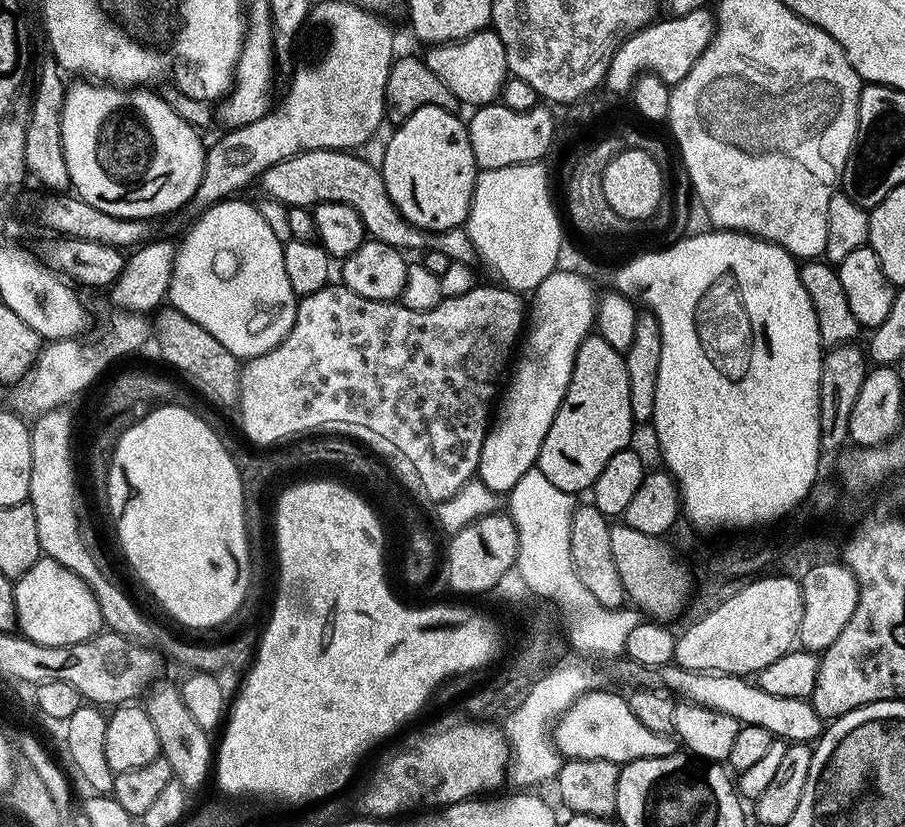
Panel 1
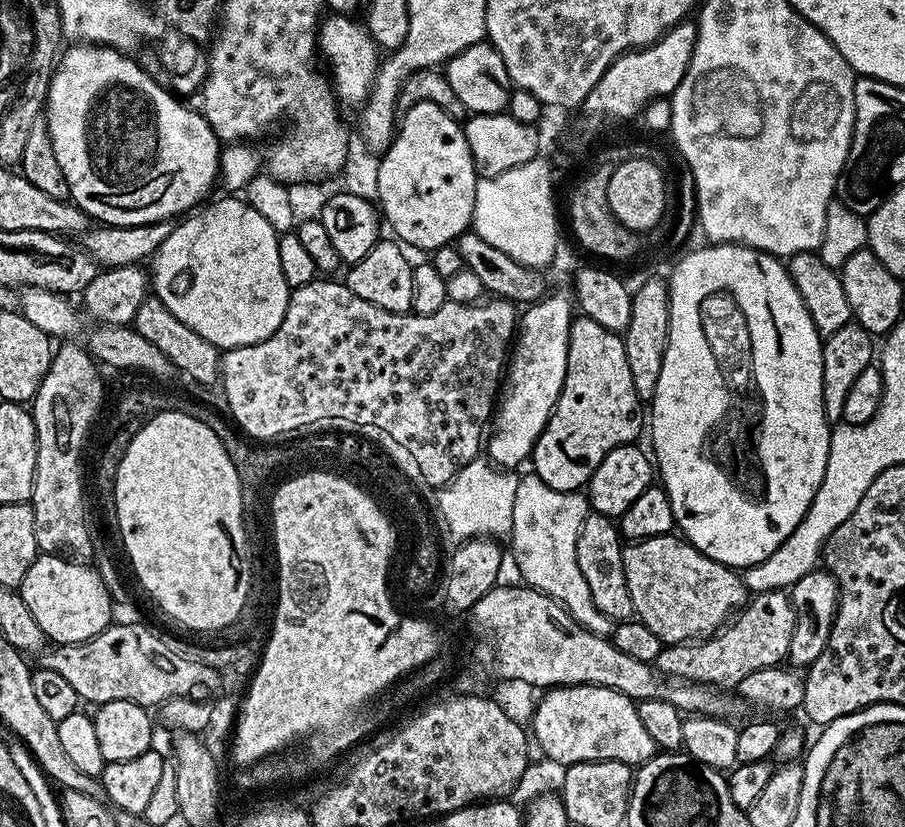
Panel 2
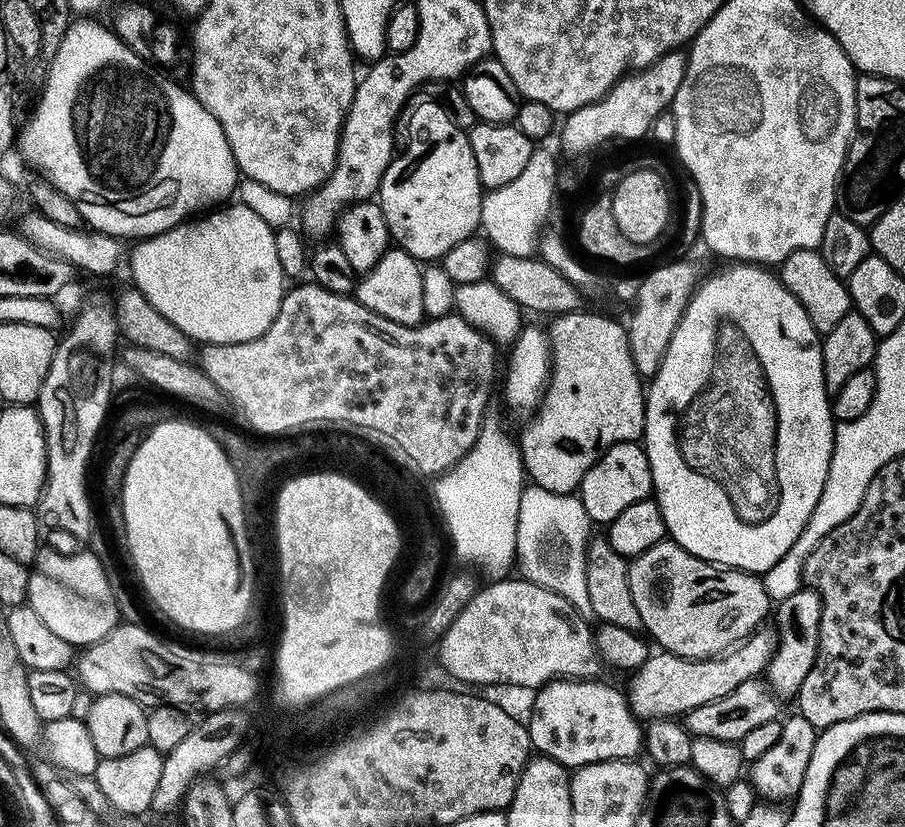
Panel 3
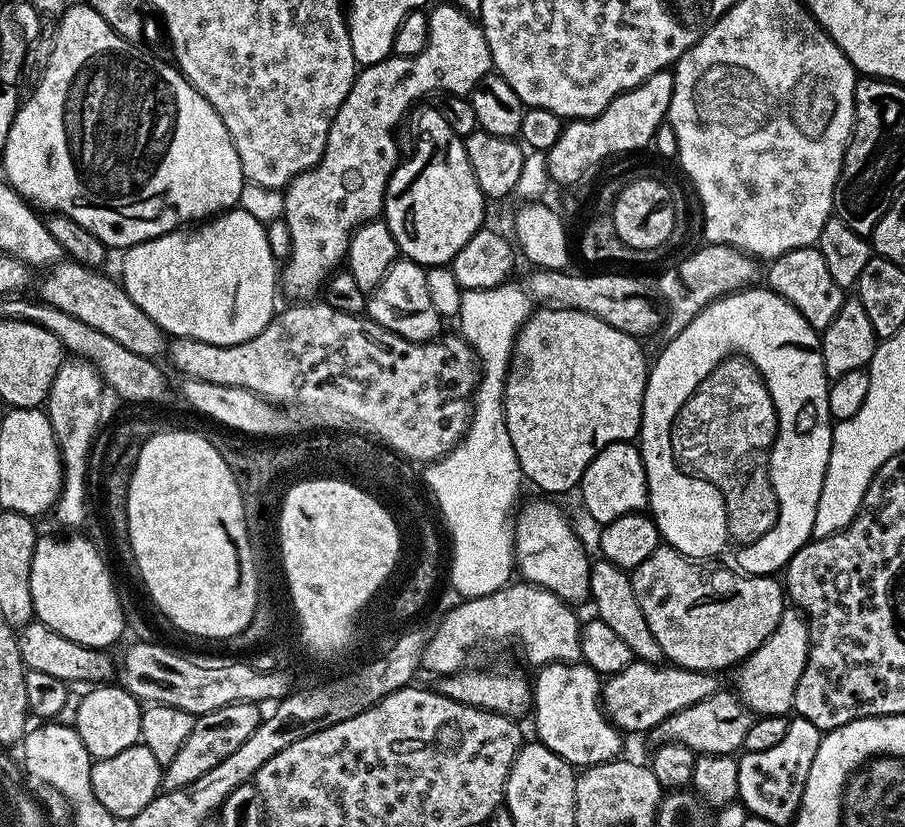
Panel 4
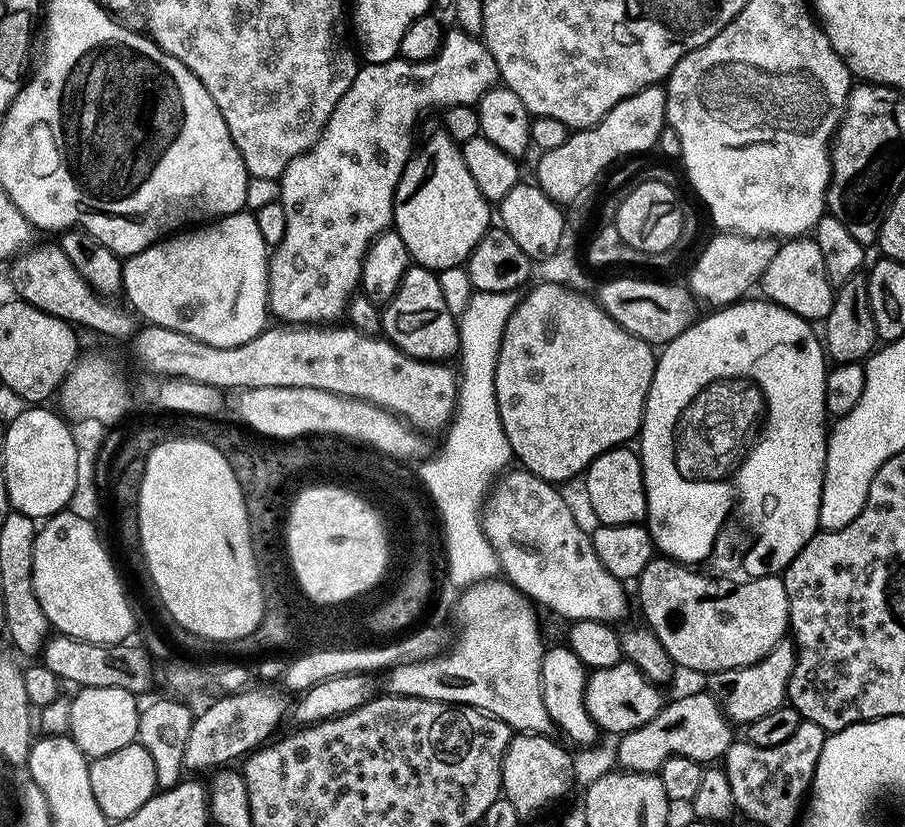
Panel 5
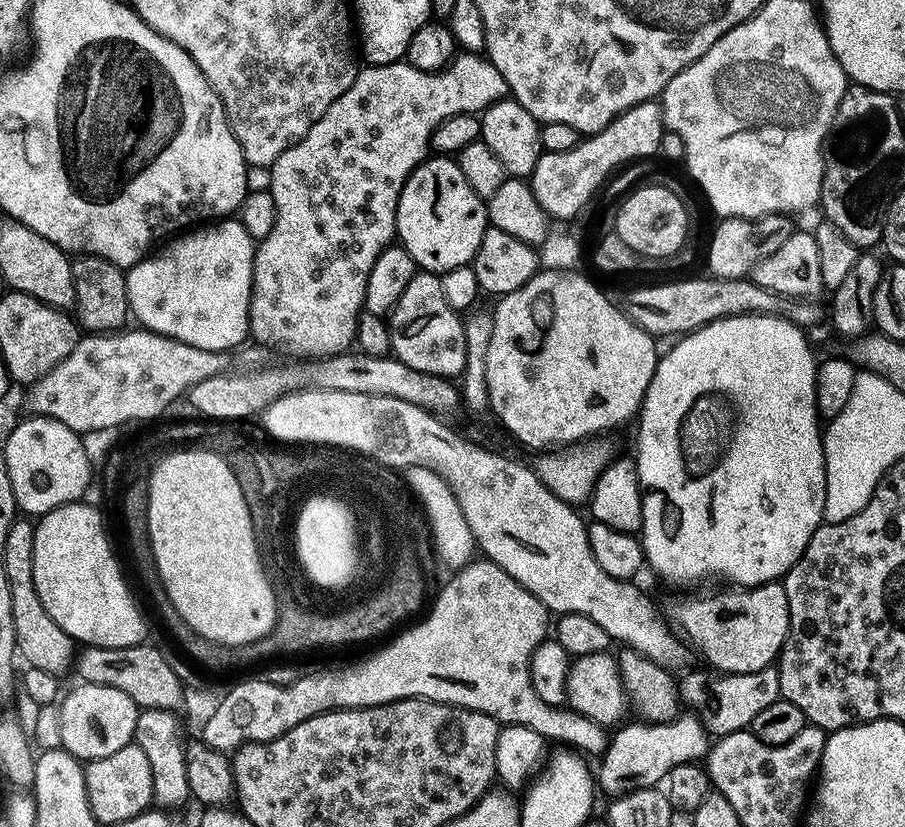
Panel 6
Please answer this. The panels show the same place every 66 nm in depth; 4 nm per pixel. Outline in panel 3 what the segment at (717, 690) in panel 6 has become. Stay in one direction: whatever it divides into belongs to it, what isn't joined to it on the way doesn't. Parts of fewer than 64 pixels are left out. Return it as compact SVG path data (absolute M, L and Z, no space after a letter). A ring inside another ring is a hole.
M801 586L790 598L779 601L774 608L775 627L779 629L776 649L772 652L772 660L766 669L766 683L777 697L799 697L802 681L810 674L810 666L814 666L814 658L818 654L818 638L820 637L820 619L822 618L822 602L820 596L807 586Z

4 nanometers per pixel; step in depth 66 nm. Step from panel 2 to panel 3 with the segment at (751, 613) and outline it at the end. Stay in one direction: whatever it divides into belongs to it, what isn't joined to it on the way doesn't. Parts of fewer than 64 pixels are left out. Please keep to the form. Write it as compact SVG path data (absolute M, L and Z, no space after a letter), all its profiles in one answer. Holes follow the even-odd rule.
M761 626L735 648L729 648L711 660L687 660L685 656L675 656L673 652L653 651L648 661L631 673L629 680L632 681L626 687L628 709L637 720L647 722L680 718L698 706L706 706L706 702L718 702L718 698L726 698L730 690L738 690L742 682L757 679L767 669L777 639L775 627Z

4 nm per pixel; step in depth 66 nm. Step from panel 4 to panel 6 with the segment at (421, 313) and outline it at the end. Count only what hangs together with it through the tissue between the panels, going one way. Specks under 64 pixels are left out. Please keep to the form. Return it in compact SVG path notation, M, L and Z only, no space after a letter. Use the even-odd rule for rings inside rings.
M417 271L416 276L410 278L410 286L402 290L402 298L398 298L386 321L391 329L391 351L395 359L426 374L445 378L463 377L468 366L464 320L461 313L446 302L446 293L437 273Z

